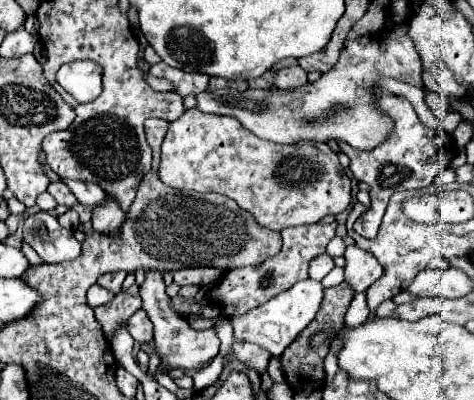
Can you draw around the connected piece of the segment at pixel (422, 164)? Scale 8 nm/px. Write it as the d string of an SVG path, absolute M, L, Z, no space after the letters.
M381 94L377 98L377 108L383 110L385 114L389 114L395 122L391 136L381 146L377 146L375 150L369 150L369 152L359 152L359 150L353 150L345 142L339 144L341 150L351 160L349 168L353 172L353 176L359 182L365 182L369 186L371 208L355 222L355 232L363 238L375 238L377 236L377 228L381 224L383 212L385 212L387 202L389 202L393 192L397 192L397 190L421 190L421 188L433 184L435 176L443 168L447 168L451 162L451 146L443 148L443 146L435 144L433 132L419 122L415 108L411 106L411 102L407 98L393 96L393 94Z

